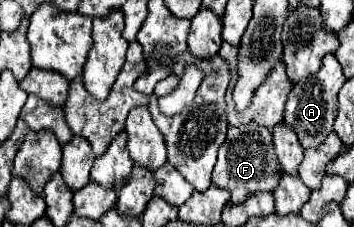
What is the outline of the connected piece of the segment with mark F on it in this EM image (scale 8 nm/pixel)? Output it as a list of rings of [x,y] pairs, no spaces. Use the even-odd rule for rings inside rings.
[[[257,123],[229,127],[227,141],[219,147],[219,159],[213,169],[213,185],[223,187],[231,193],[231,205],[239,205],[255,193],[273,191],[279,185],[281,175],[283,171],[273,151],[269,129],[259,127]]]

